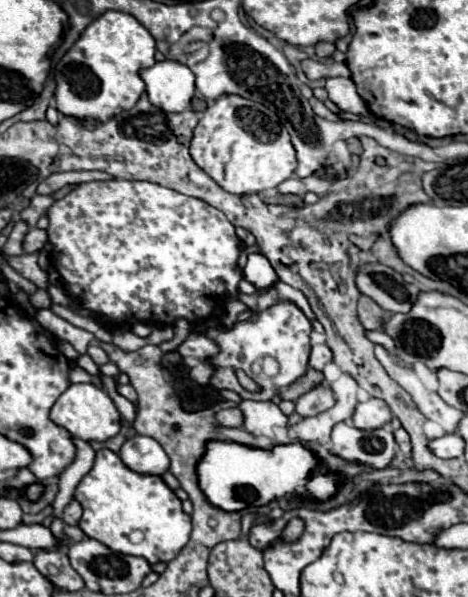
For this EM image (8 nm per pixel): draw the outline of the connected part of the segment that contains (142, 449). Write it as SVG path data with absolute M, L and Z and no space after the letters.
M135 434L127 438L119 452L123 464L137 474L165 474L169 470L169 456L161 448L161 444L149 436Z

